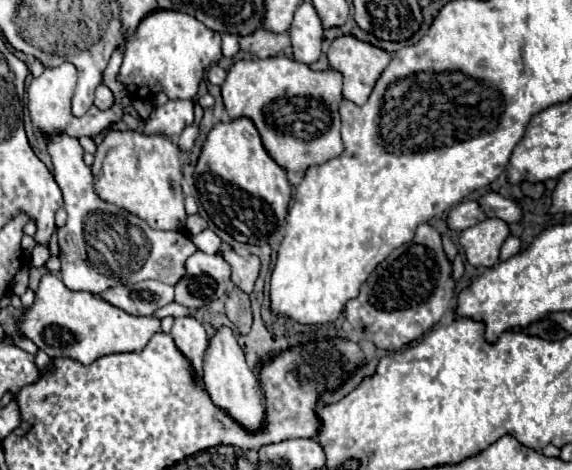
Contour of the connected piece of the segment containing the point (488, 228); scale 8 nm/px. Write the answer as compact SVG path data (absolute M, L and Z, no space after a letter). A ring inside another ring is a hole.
M487 218L459 234L465 258L471 266L493 266L499 262L499 248L509 236L509 228L499 218Z

